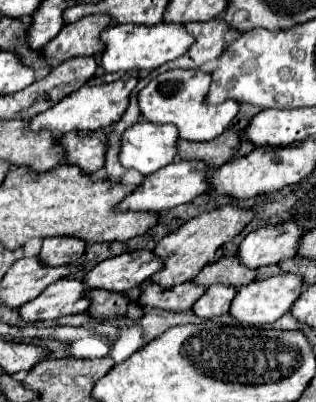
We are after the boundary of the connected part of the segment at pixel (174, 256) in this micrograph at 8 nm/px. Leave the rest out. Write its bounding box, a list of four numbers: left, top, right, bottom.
[149,206,253,288]

